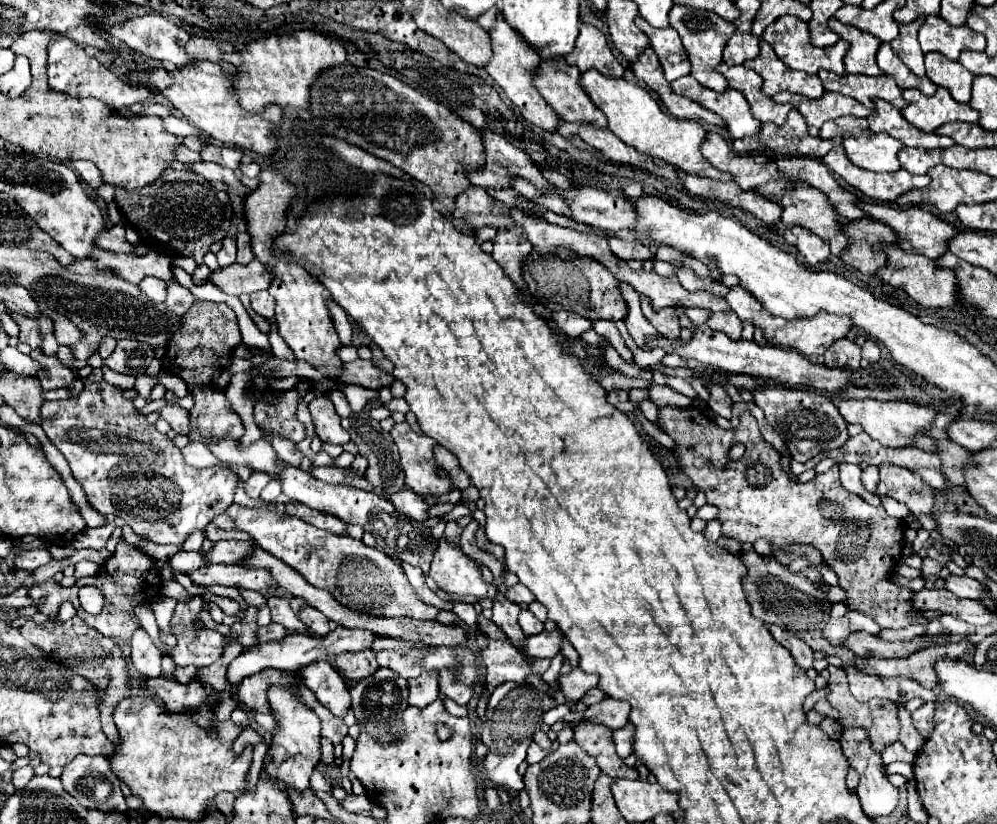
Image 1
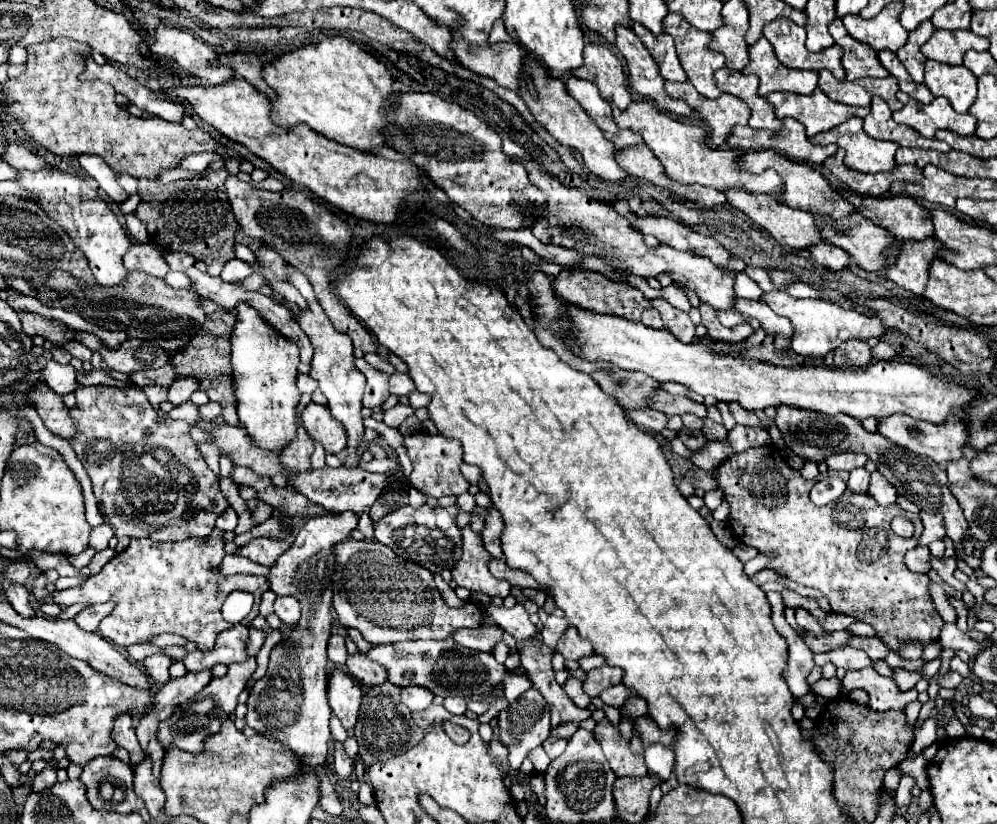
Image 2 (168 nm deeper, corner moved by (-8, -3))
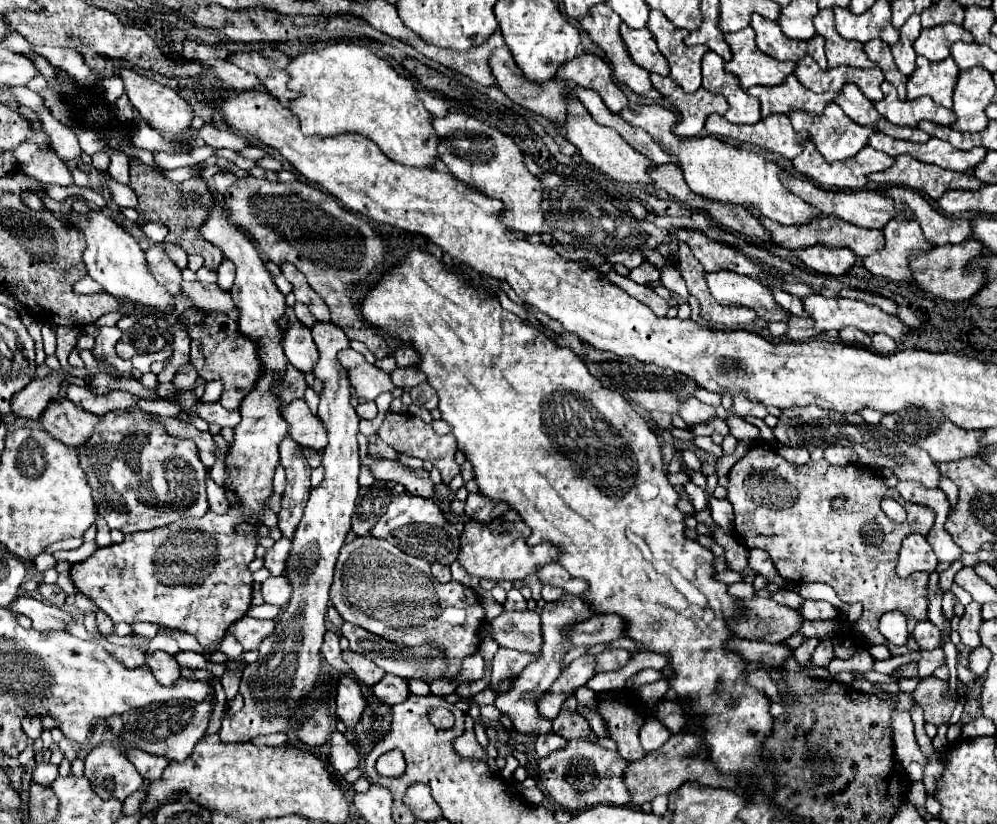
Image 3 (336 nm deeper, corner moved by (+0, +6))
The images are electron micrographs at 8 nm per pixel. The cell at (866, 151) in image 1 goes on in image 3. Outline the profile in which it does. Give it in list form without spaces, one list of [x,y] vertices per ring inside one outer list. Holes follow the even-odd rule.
[[[829,103],[829,109],[825,109],[823,115],[809,115],[805,111],[795,111],[791,117],[791,125],[795,131],[807,131],[809,139],[817,145],[821,155],[829,163],[833,161],[845,161],[855,157],[863,147],[869,145],[869,135],[873,133],[873,127],[861,127],[859,123],[853,123],[837,103]]]

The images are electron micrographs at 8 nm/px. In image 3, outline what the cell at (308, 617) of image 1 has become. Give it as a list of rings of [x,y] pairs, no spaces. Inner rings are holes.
[[[327,631],[325,633],[325,641],[323,641],[323,647],[321,647],[321,655],[325,657],[325,661],[337,669],[337,671],[343,671],[343,673],[349,673],[349,669],[345,667],[345,661],[341,659],[341,647],[339,647],[339,635],[335,631]]]

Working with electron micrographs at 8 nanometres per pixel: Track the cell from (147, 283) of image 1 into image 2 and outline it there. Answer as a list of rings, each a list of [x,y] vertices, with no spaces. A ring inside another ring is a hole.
[[[169,272],[165,276],[165,282],[169,286],[173,286],[173,288],[189,288],[191,286],[191,280],[189,280],[189,276],[185,272]]]

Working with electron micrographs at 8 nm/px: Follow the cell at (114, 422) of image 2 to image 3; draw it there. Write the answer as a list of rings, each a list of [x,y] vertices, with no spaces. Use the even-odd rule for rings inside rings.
[[[139,405],[101,415],[93,435],[79,449],[79,463],[87,475],[97,511],[109,529],[125,535],[169,525],[167,509],[179,511],[179,517],[187,509],[189,517],[201,517],[209,509],[205,495],[207,469],[199,459],[195,443],[169,435],[165,425]],[[129,513],[133,517],[125,517]]]

